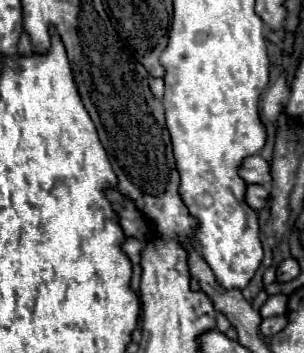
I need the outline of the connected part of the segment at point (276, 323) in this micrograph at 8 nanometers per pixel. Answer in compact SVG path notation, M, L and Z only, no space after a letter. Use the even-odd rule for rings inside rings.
M276 315L276 317L268 317L268 319L264 319L262 325L260 325L260 331L262 331L264 337L270 337L270 335L280 333L280 329L284 329L284 325L288 325L286 315Z

